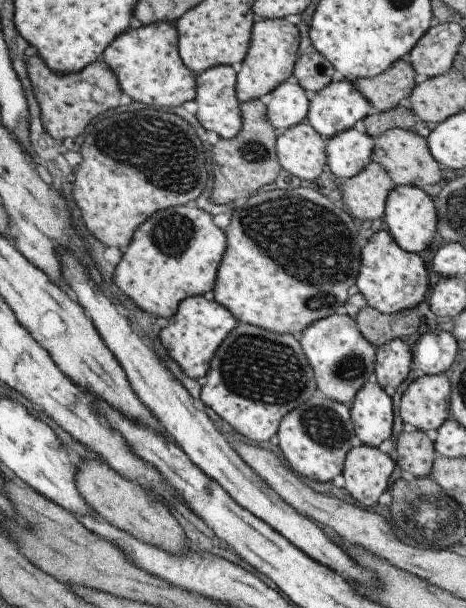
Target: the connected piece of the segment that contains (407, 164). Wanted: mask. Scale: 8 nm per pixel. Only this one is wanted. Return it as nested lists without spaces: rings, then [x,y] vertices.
[[[395,128],[380,135],[371,153],[371,159],[387,169],[395,186],[415,186],[423,189],[425,185],[439,183],[444,178],[443,167],[431,155],[427,139],[413,130]]]

